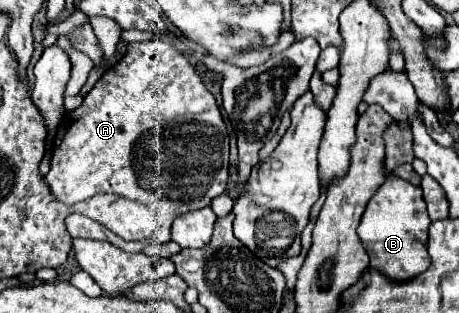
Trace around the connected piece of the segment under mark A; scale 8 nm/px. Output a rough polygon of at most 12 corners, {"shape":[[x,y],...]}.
{"shape":[[128,44],[62,118],[44,178],[154,216],[124,252],[226,190],[228,130],[198,68]]}

